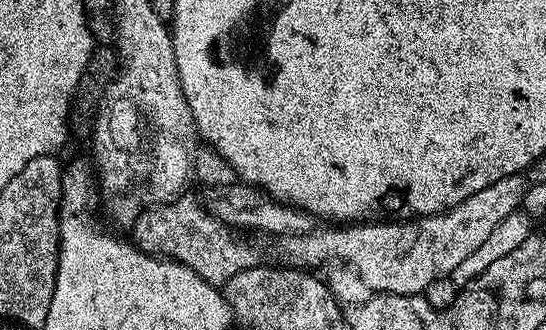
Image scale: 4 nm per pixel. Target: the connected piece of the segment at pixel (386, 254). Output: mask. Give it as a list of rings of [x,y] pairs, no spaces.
[[[513,174],[504,180],[496,180],[496,184],[488,184],[488,188],[480,188],[468,200],[456,204],[451,210],[443,210],[440,214],[427,214],[413,220],[370,220],[365,224],[350,224],[345,228],[330,228],[323,234],[311,232],[308,234],[292,234],[285,239],[286,254],[291,258],[293,265],[298,268],[314,268],[310,266],[325,267],[327,264],[338,263],[351,266],[368,284],[371,292],[380,294],[421,294],[425,295],[428,284],[432,280],[440,280],[453,275],[456,268],[460,268],[463,260],[472,256],[484,240],[508,215],[515,213],[522,205],[522,198],[526,195],[528,185],[522,174]]]

